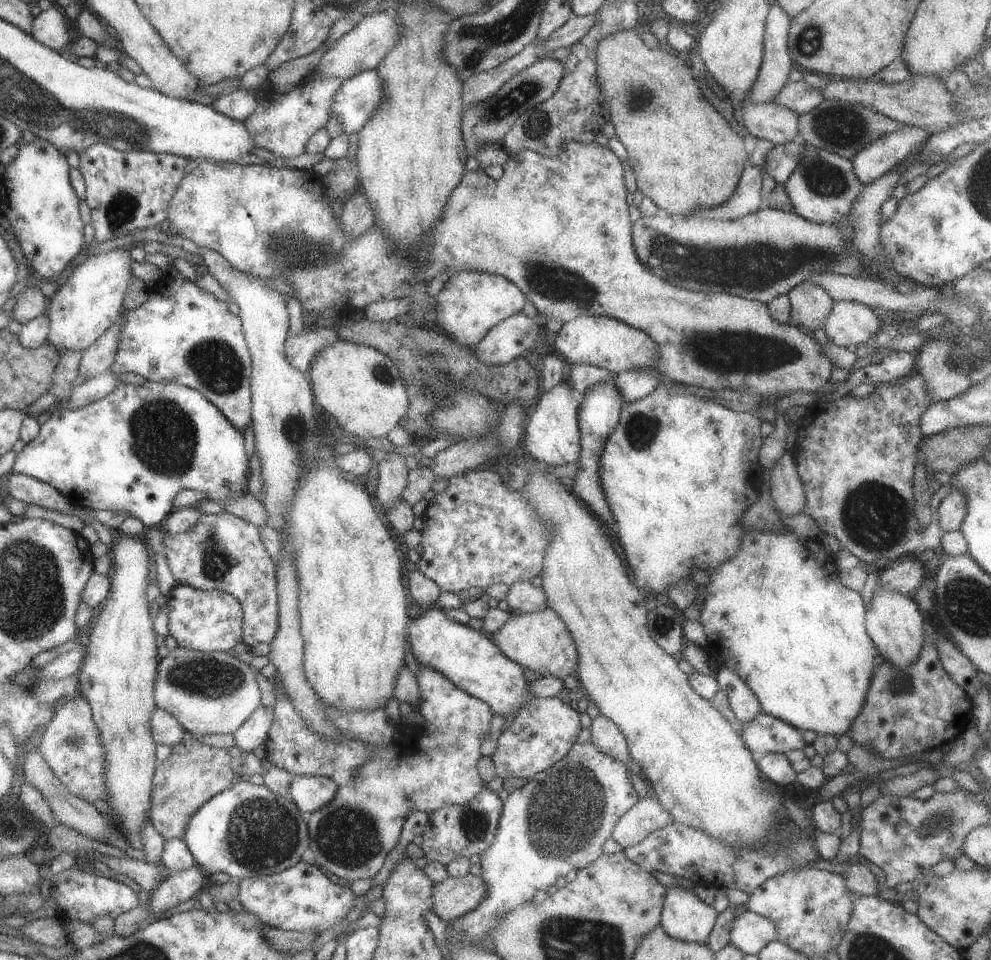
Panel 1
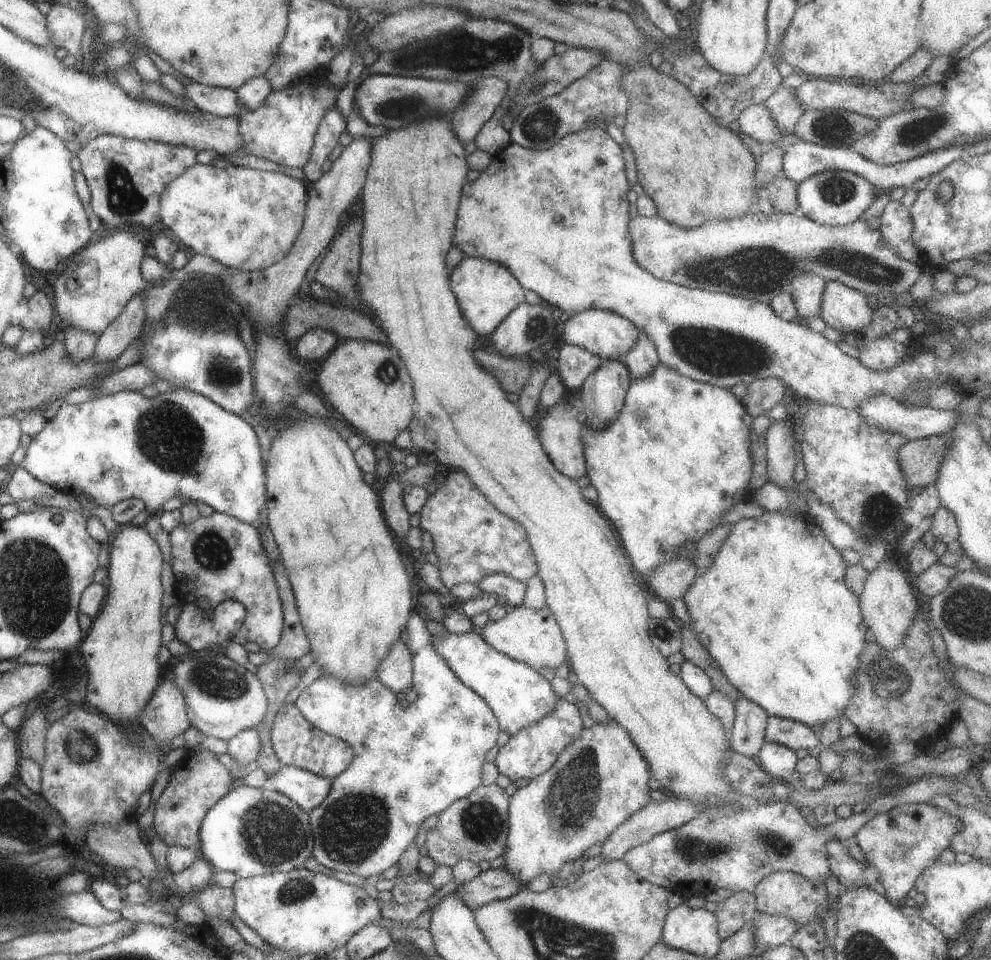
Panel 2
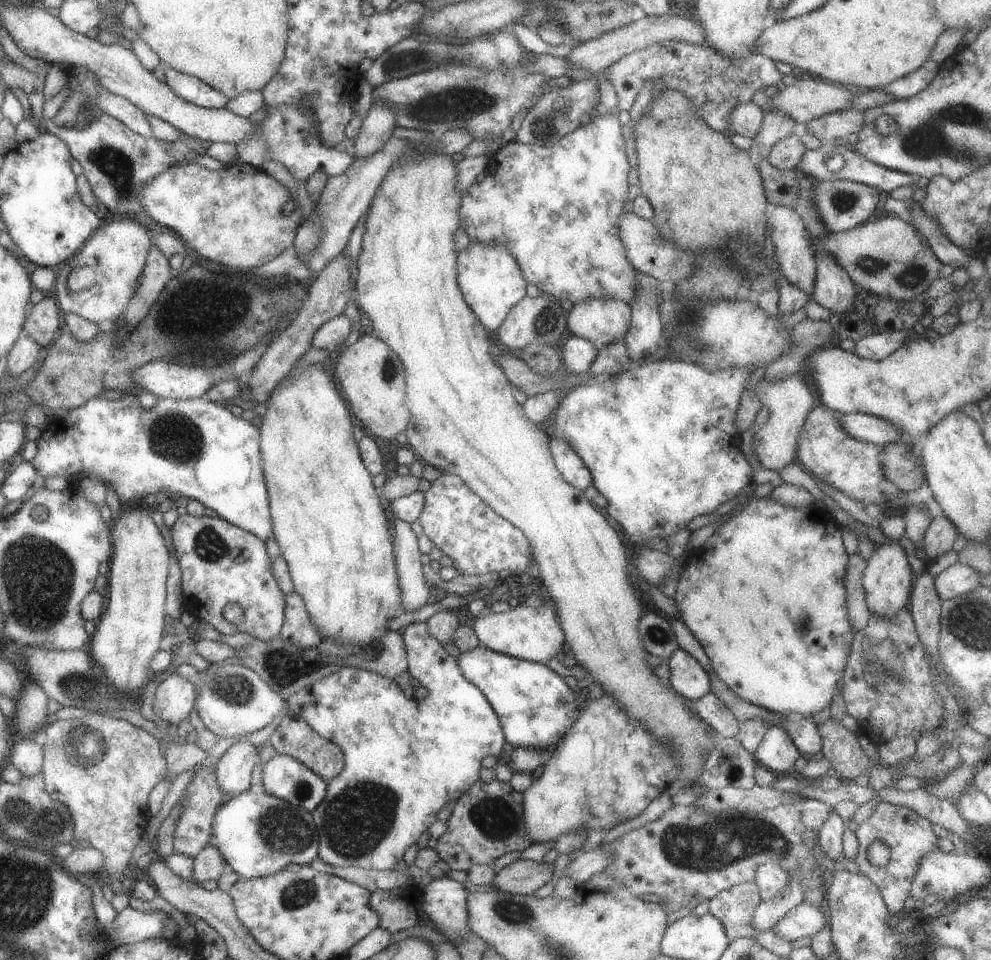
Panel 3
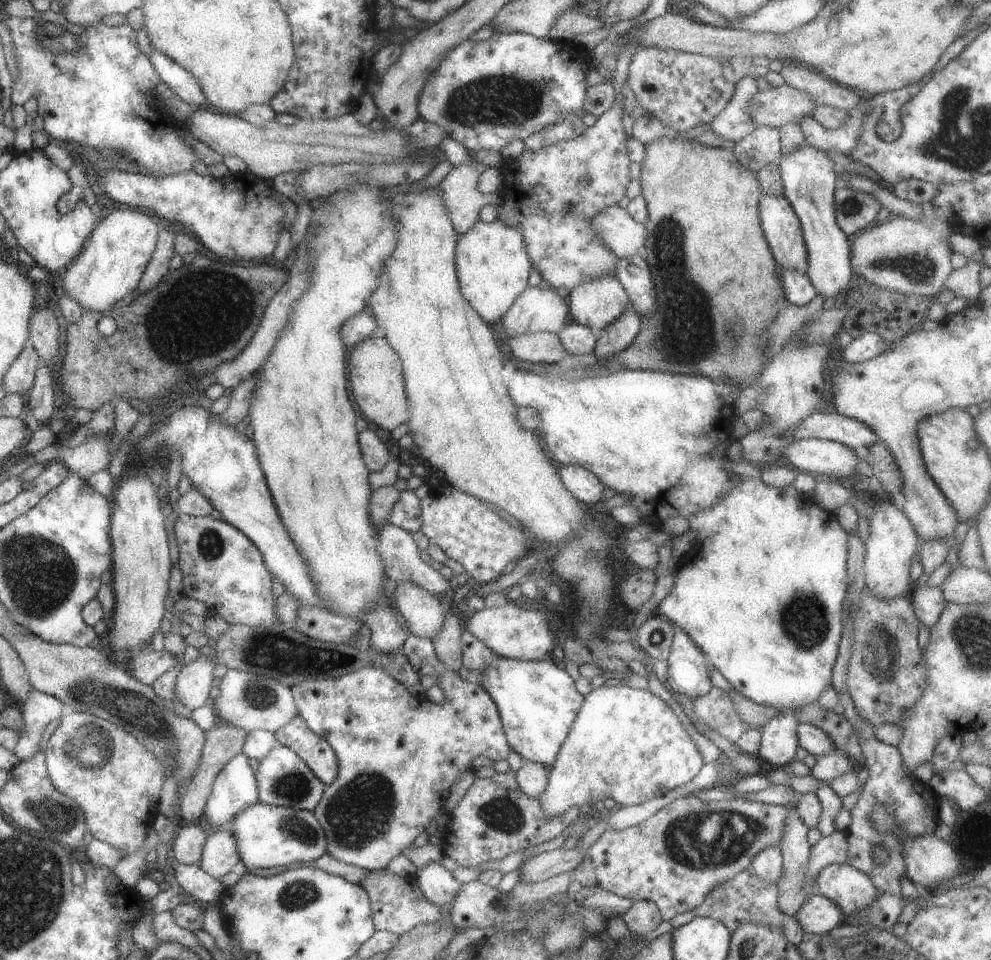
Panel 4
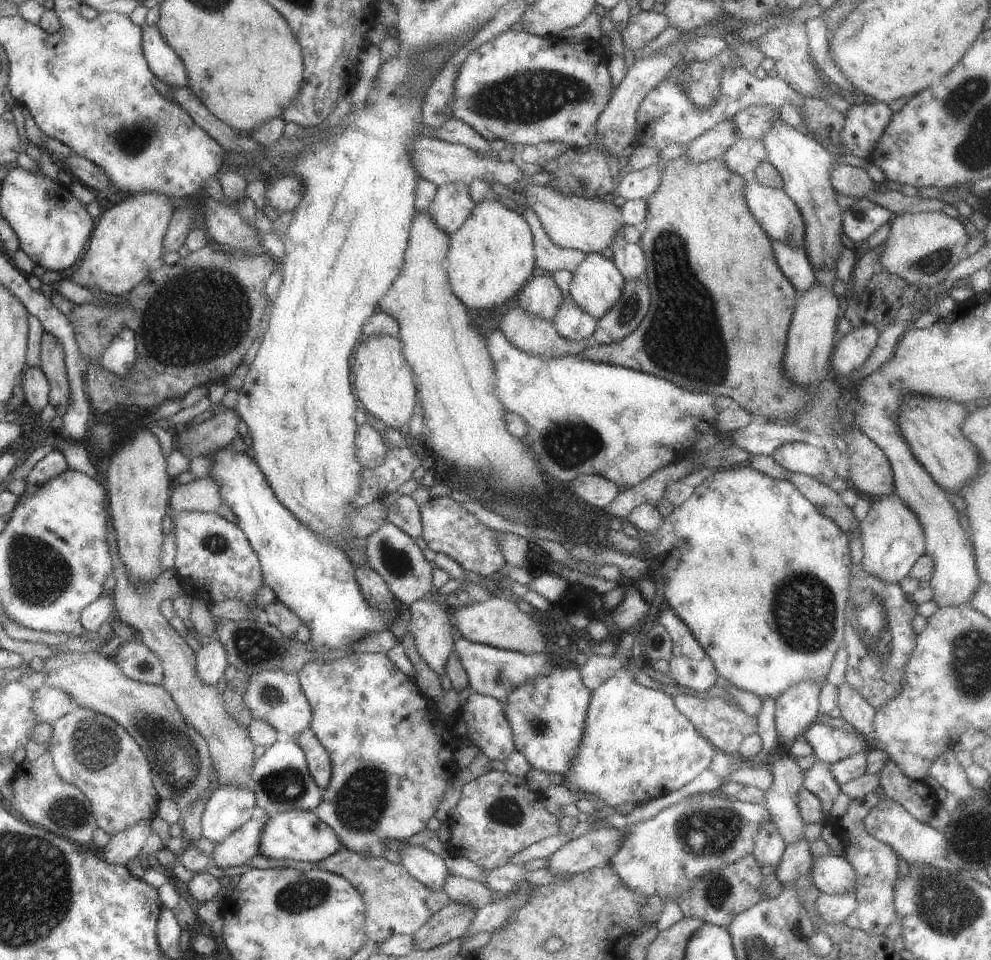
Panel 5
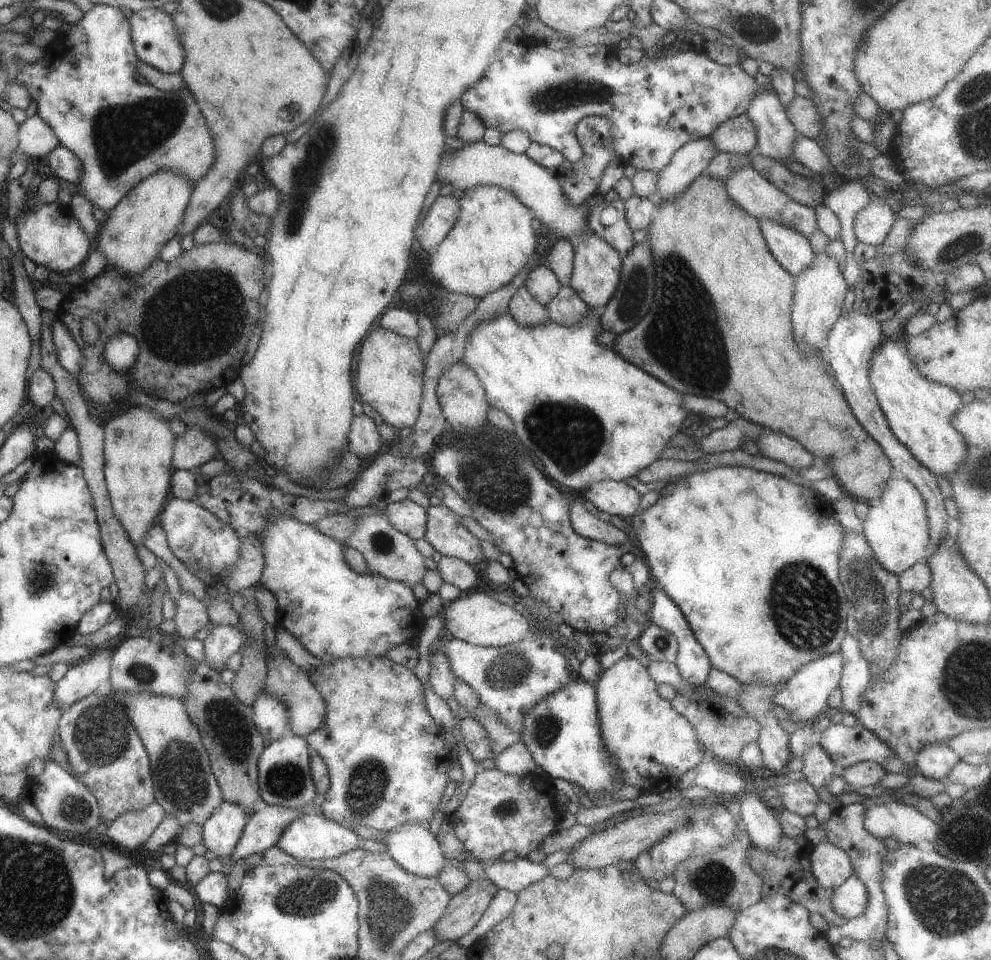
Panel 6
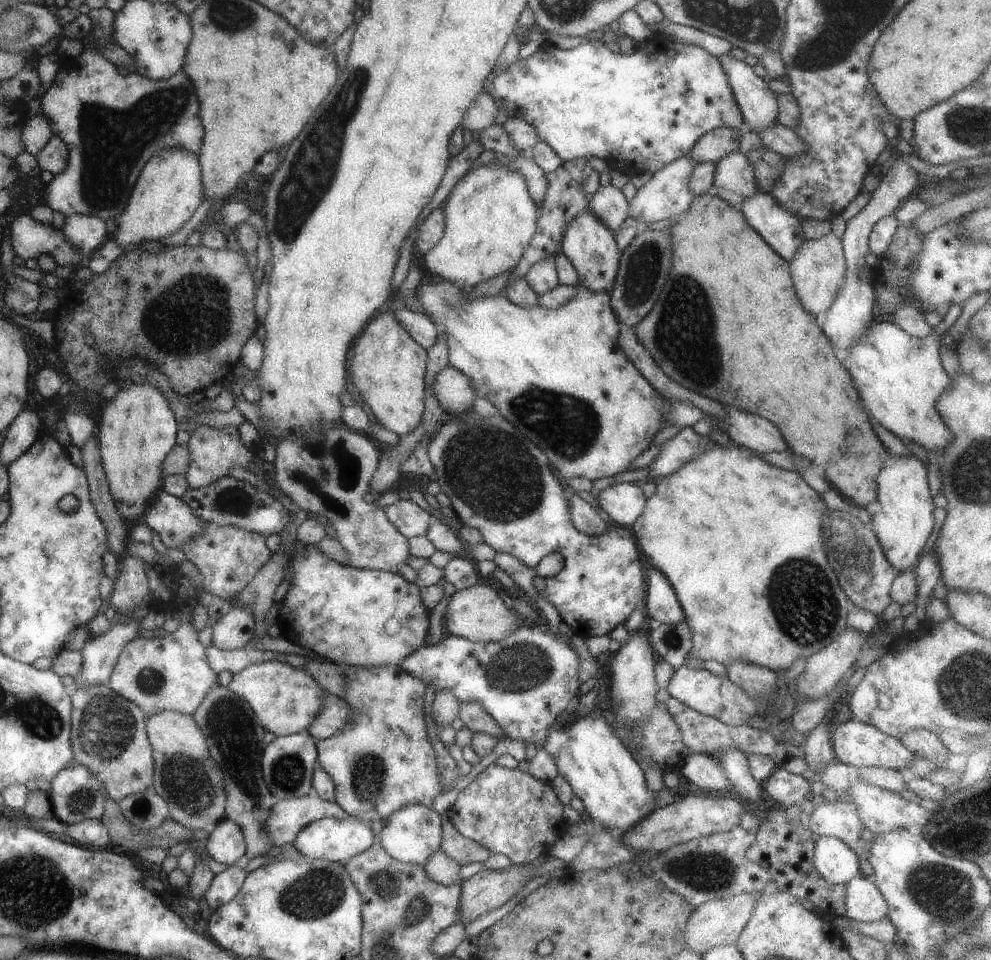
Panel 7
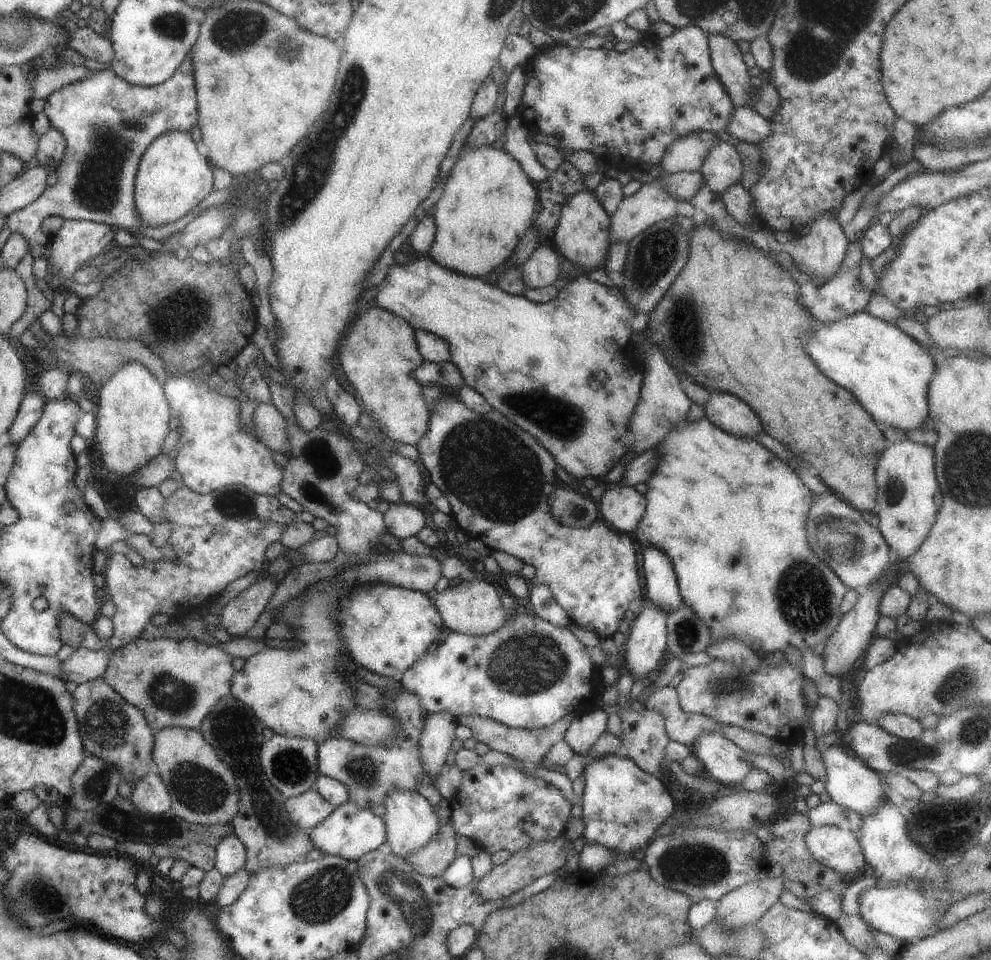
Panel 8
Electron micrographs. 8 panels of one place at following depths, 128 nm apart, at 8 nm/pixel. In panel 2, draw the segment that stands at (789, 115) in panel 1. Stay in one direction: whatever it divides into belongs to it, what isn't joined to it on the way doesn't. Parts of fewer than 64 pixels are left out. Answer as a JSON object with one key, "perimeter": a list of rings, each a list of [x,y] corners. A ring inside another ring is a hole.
{"perimeter":[[[747,106],[736,118],[733,128],[736,132],[748,140],[755,140],[760,143],[775,143],[781,145],[781,137],[784,136],[781,130],[775,128],[769,112],[762,106]]]}

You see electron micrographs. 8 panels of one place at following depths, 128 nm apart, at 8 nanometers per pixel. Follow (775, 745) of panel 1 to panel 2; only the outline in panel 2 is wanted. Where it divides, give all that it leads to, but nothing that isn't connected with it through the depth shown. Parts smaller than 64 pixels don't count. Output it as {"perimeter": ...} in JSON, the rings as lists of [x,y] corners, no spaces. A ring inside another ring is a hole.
{"perimeter":[[[773,715],[768,716],[764,724],[763,741],[781,744],[793,751],[803,749],[815,752],[819,745],[810,726]]]}

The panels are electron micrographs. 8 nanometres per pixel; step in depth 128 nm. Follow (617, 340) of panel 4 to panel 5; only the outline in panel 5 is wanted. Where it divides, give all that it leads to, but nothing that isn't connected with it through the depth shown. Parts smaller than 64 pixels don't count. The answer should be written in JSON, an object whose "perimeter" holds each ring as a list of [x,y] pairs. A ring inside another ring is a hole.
{"perimeter":[[[624,280],[619,300],[596,321],[591,343],[609,344],[631,334],[649,309],[647,284],[640,280]]]}

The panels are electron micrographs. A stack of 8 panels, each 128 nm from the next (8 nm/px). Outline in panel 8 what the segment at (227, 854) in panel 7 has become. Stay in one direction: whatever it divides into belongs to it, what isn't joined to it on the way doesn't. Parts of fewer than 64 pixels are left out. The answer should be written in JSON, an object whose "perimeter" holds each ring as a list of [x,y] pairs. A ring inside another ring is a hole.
{"perimeter":[[[233,832],[223,836],[214,846],[214,869],[224,877],[238,871],[245,862],[244,844]]]}

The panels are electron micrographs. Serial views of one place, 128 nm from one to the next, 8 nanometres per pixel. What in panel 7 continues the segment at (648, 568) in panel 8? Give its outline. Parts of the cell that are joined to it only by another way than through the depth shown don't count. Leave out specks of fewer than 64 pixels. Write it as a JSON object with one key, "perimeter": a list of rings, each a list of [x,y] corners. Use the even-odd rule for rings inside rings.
{"perimeter":[[[650,568],[645,574],[645,585],[647,590],[644,591],[643,610],[647,614],[651,624],[677,624],[683,620],[683,612],[675,592],[671,589],[669,580],[661,570]]]}

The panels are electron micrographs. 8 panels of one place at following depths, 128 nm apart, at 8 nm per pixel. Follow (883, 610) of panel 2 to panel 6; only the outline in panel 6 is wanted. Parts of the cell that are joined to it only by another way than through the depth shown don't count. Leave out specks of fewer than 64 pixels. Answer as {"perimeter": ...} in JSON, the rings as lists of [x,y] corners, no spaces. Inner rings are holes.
{"perimeter":[[[893,471],[887,476],[879,499],[870,504],[863,519],[862,532],[879,566],[895,575],[904,572],[930,552],[927,510],[923,498],[909,480],[895,476]]]}

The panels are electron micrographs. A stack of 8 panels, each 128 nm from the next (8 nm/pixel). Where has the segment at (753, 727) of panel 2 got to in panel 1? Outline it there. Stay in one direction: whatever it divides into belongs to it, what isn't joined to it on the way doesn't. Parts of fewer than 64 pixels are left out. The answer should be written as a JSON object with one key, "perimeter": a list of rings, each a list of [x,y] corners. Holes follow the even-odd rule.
{"perimeter":[[[720,667],[715,679],[717,686],[726,694],[728,707],[735,717],[733,726],[740,736],[740,730],[761,711],[758,700],[732,670]]]}

